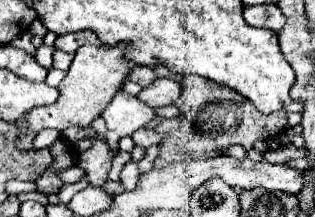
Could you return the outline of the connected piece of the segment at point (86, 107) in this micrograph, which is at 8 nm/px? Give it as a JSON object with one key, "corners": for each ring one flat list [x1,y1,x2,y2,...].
{"corners":[[121,42,121,44,115,44,115,46,91,46,91,44,81,46,75,52,75,60,71,62,71,68,67,70,65,80,59,84,61,96,57,98,57,102,51,104,51,106,33,108,25,116,27,122,29,122,29,130,21,138,23,142,17,140,17,148,31,150,31,142,33,142,31,136,35,136,43,128,57,128,57,130,65,130,69,126,81,126,81,128,85,128,95,118,99,118,101,112,107,108,107,104,121,90,123,82,129,76,131,62,125,56,127,46,129,46,129,42]]}

